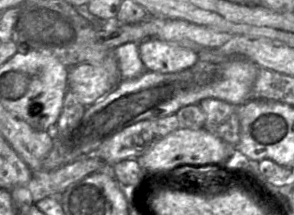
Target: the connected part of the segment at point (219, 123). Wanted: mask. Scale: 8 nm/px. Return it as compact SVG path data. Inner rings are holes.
M214 98L203 99L198 105L206 116L204 128L222 141L236 146L240 139L237 106Z

